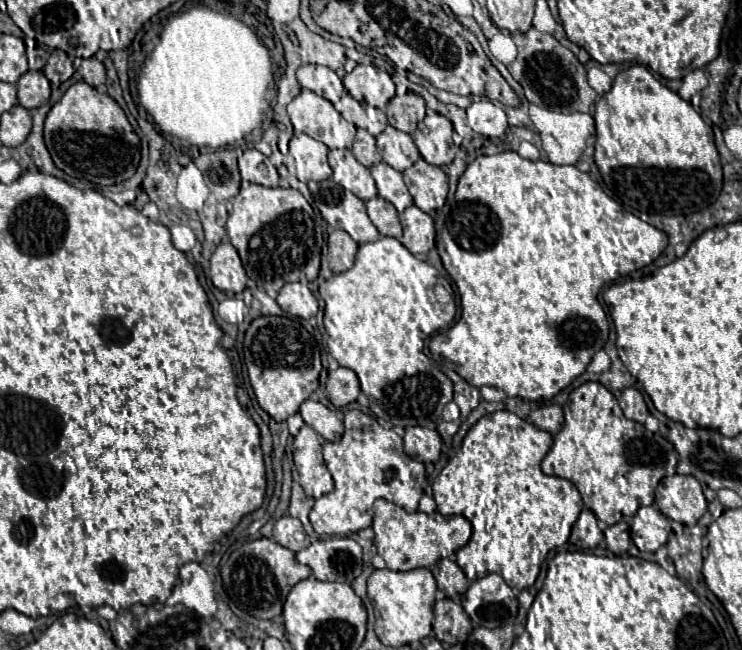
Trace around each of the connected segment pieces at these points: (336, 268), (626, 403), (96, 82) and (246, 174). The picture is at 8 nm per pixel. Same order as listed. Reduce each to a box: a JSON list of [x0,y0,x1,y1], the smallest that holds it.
[[328,230,358,272],[620,388,648,424],[78,56,106,88],[238,150,278,186]]

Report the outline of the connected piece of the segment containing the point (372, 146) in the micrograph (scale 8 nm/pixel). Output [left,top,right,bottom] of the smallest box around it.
[352,128,382,168]

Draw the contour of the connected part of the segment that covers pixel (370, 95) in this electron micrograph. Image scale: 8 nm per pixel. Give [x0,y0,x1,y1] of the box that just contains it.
[344,64,394,108]

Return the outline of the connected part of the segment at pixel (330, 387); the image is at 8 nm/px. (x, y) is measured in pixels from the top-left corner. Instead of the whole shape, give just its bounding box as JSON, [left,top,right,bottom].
[326,368,360,408]

